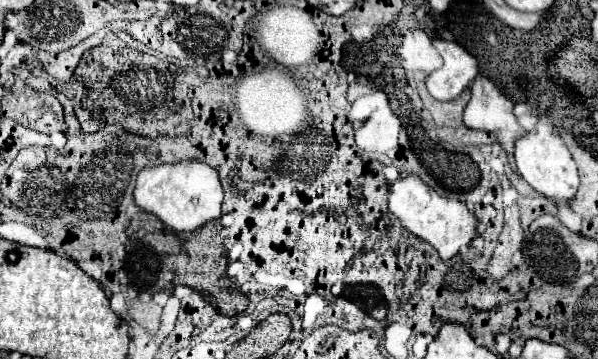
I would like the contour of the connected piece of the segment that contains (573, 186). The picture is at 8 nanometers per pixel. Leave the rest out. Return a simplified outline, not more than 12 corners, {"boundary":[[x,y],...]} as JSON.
{"boundary":[[553,126],[519,138],[527,184],[555,206],[577,194],[577,166]]}

